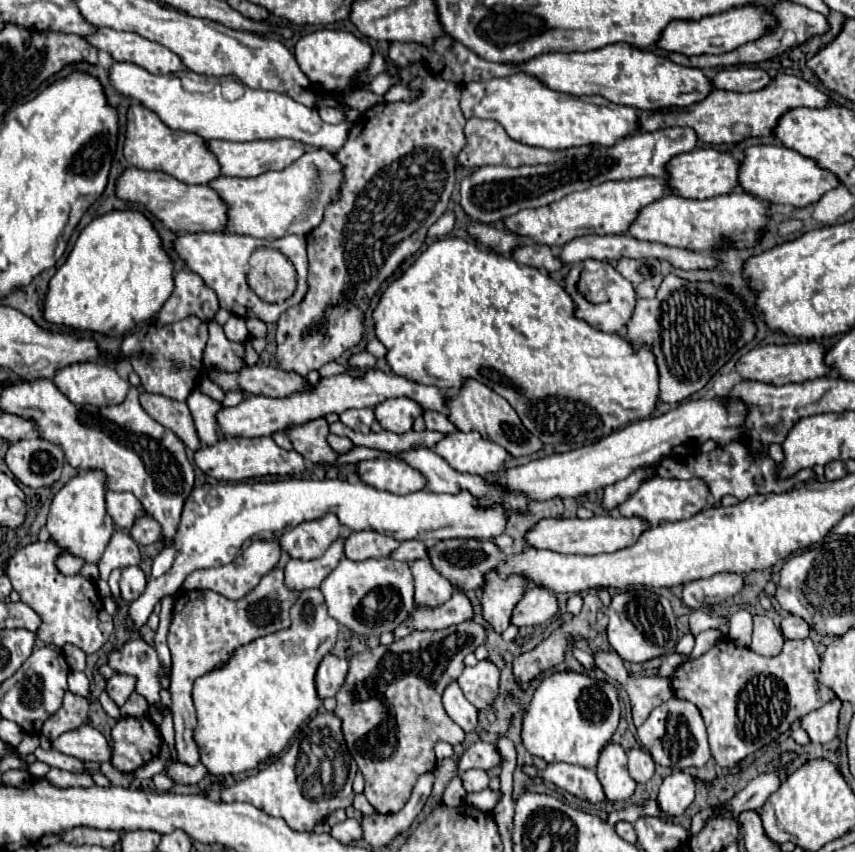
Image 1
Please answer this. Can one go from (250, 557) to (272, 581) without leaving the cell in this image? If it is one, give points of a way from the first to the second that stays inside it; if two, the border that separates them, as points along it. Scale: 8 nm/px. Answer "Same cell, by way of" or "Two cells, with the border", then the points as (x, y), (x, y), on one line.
Two cells, with the border (236, 600), (240, 600), (247, 594), (250, 594), (251, 590), (259, 584), (261, 578), (267, 572), (274, 570), (280, 565)

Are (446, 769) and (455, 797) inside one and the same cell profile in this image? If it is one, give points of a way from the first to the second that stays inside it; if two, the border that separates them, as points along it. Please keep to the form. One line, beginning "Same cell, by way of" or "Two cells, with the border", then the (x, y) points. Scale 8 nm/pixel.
Two cells, with the border (441, 801), (443, 792), (445, 791), (445, 788), (449, 785), (449, 782), (451, 782), (451, 780), (455, 778), (455, 776), (460, 775)

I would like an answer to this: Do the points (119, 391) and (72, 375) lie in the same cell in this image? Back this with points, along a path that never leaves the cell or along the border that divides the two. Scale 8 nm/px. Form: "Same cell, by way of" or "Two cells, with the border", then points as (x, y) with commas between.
Same cell, by way of (99, 384), (83, 382)

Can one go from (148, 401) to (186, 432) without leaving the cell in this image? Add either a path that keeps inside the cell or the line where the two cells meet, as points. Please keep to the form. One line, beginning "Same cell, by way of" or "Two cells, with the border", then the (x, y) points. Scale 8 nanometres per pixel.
Same cell, by way of (159, 403), (177, 427)

